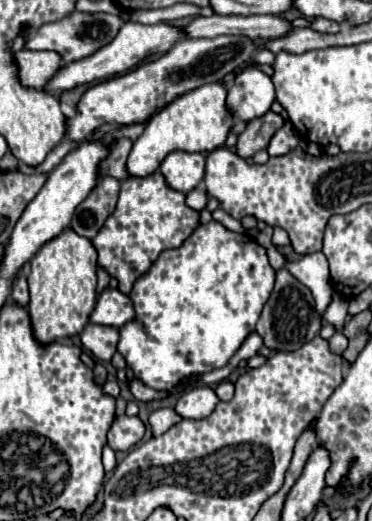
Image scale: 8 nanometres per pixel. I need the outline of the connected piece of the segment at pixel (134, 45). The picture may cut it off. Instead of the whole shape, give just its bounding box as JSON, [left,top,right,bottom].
[44,20,182,92]

